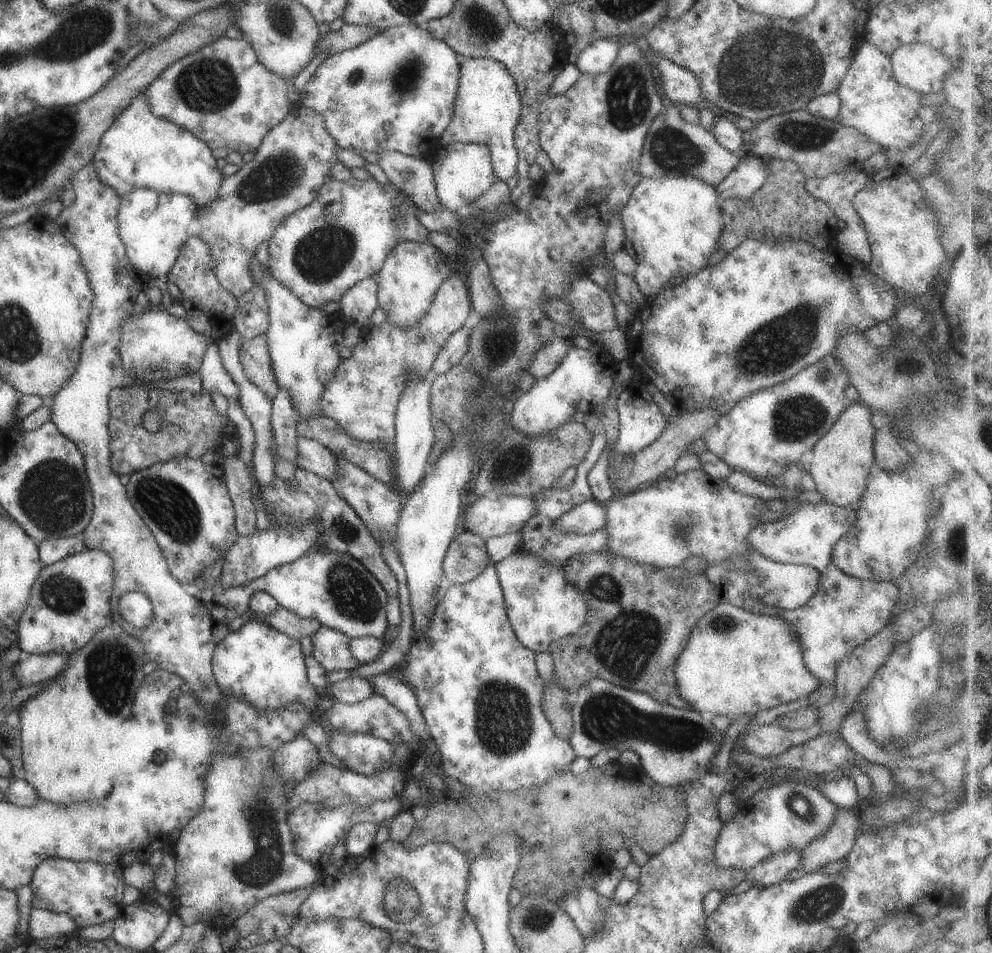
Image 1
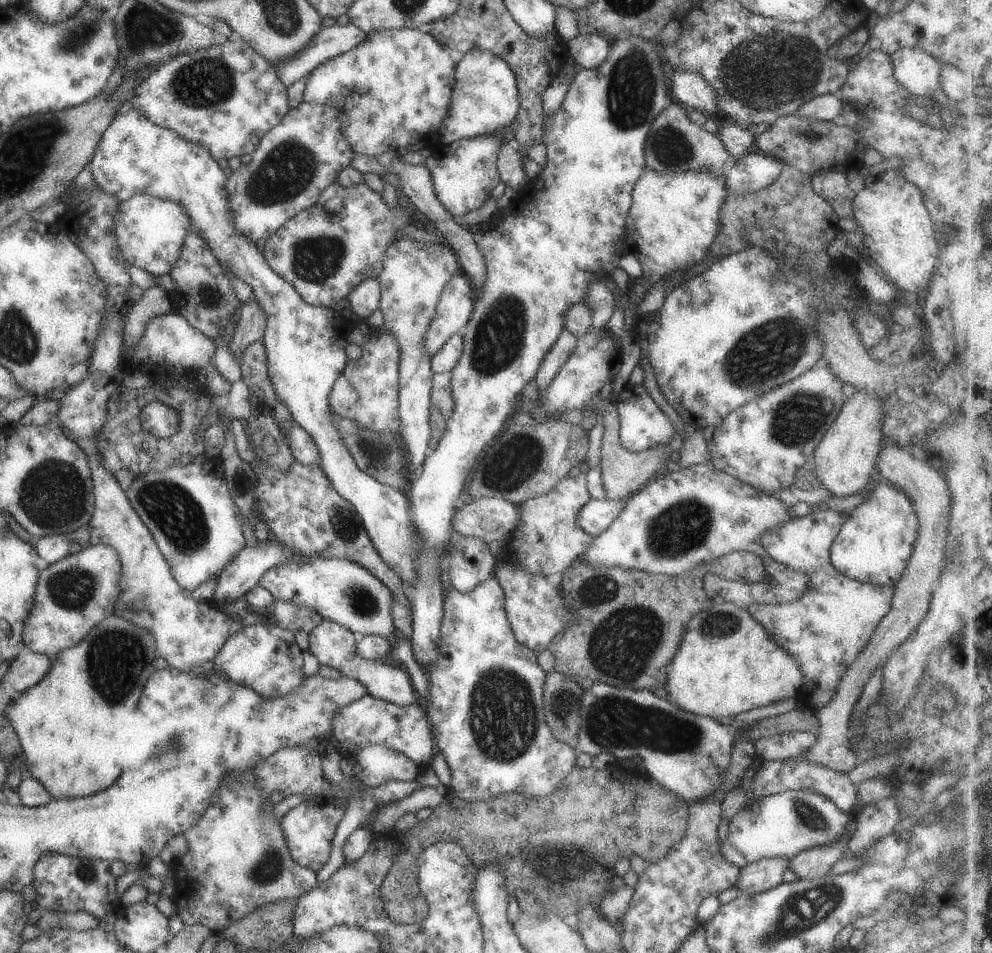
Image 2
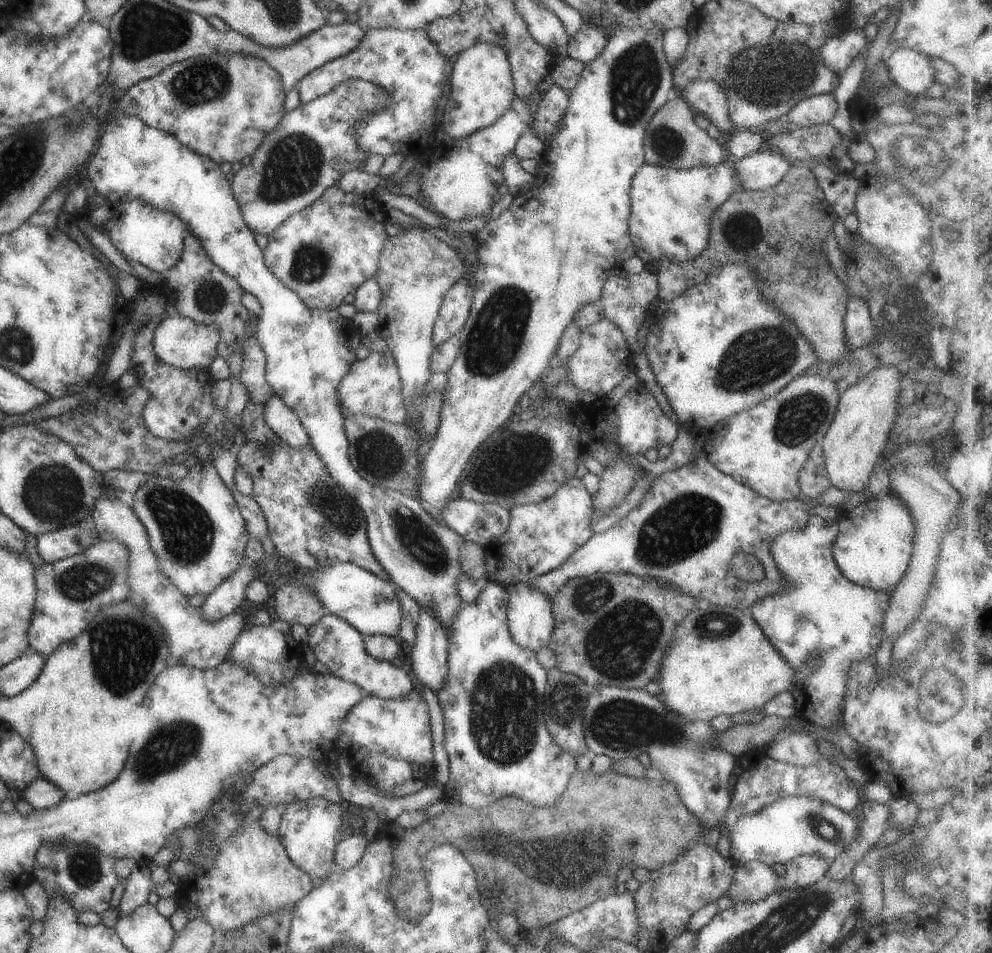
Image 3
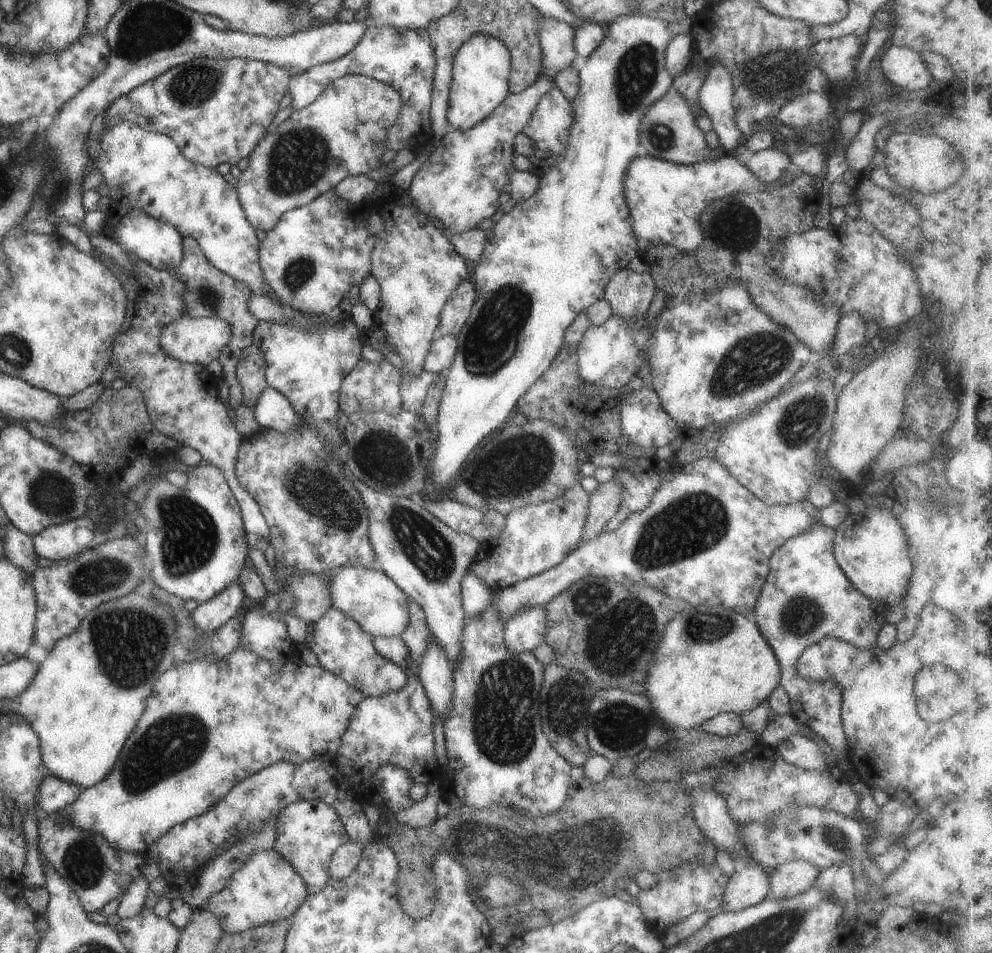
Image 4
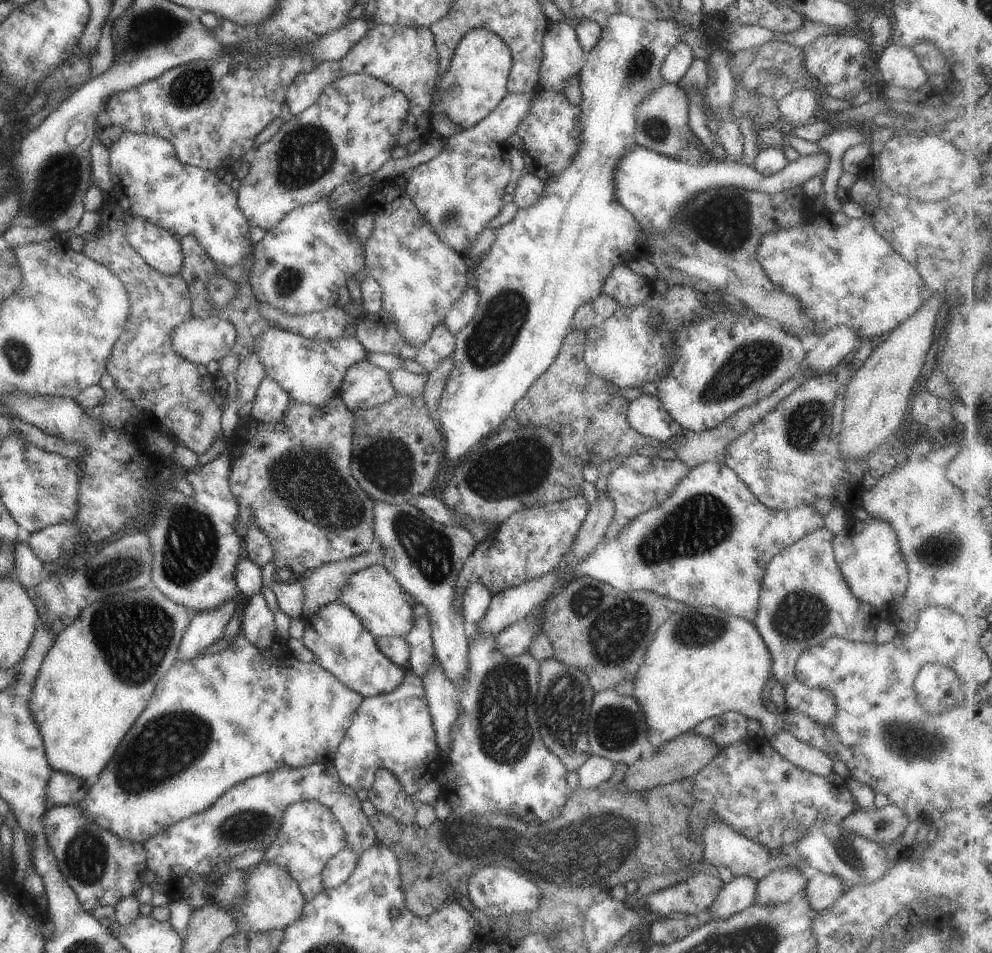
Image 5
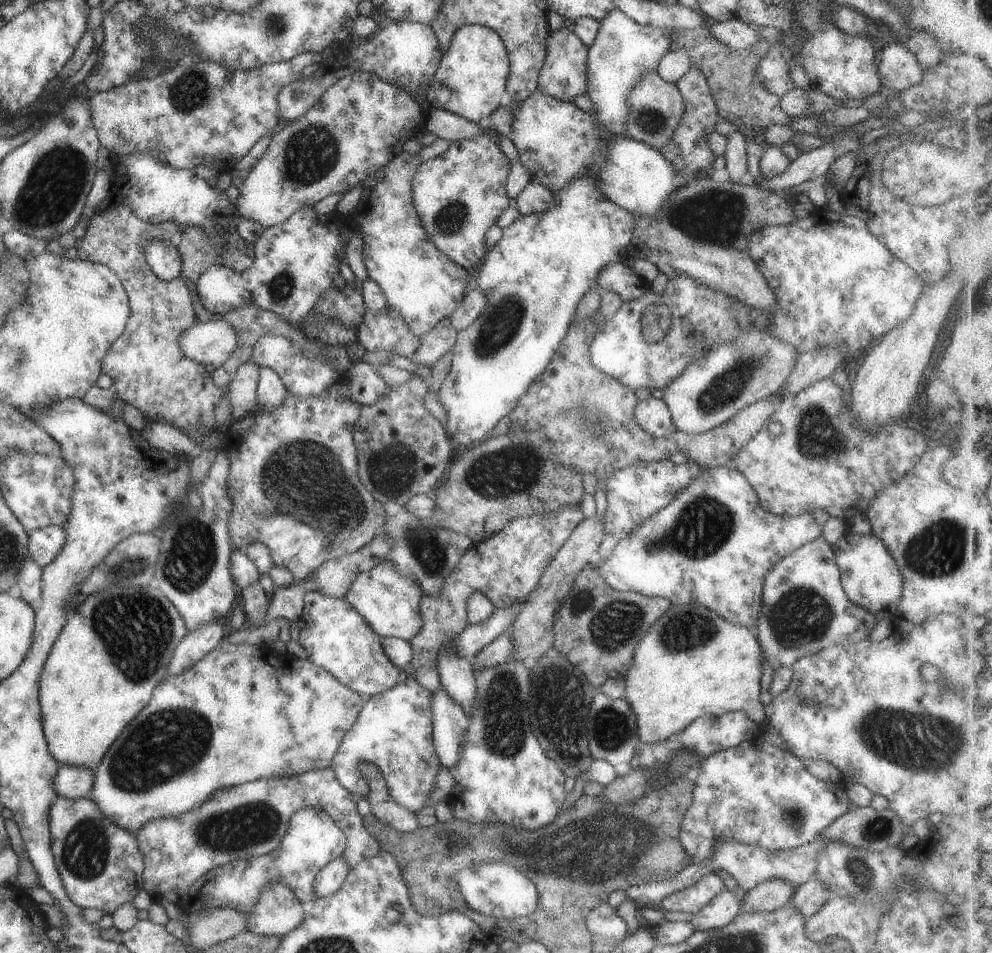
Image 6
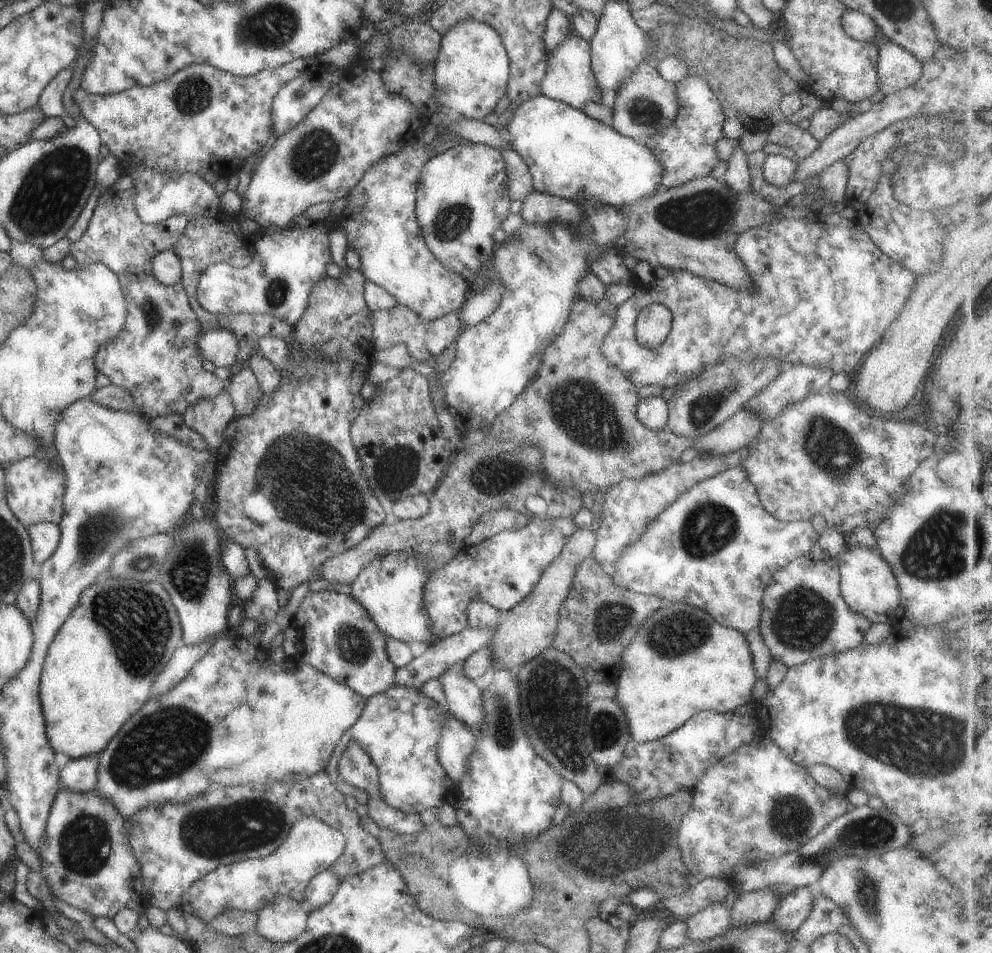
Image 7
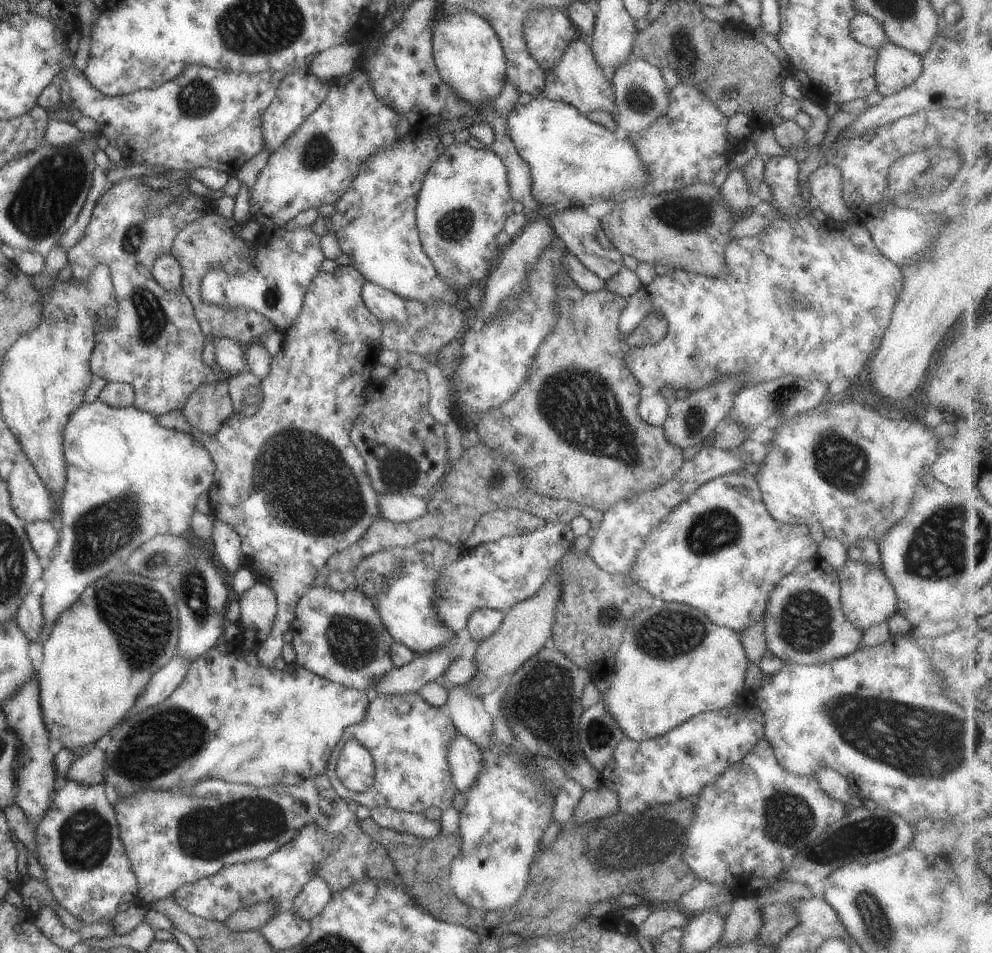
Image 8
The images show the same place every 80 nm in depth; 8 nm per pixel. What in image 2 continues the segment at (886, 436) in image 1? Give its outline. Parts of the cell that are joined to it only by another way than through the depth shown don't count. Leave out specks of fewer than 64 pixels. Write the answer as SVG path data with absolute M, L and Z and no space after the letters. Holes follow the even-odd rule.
M884 440L876 458L875 470L879 478L908 496L918 520L918 529L906 567L892 586L889 610L881 617L864 649L846 668L833 698L825 706L813 712L818 720L819 735L799 760L840 771L850 769L857 762L854 753L850 750L848 726L853 706L861 694L863 685L877 665L884 662L891 650L901 644L925 616L932 586L938 579L942 566L944 538L950 509L950 494L942 473L929 461L919 461L912 457L907 452L907 448L899 448Z

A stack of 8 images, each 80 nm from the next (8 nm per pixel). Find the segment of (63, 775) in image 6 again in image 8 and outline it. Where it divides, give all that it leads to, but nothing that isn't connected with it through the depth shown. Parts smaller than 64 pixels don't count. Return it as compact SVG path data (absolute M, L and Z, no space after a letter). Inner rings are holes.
M101 745L91 747L81 753L66 771L67 780L81 784L103 782L106 769L106 756Z

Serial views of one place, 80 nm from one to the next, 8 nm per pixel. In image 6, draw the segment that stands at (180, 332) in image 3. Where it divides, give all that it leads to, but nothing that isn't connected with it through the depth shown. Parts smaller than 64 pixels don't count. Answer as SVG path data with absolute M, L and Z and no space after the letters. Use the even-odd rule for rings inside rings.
M195 321L179 337L178 345L188 359L222 366L236 347L236 334L225 321Z

